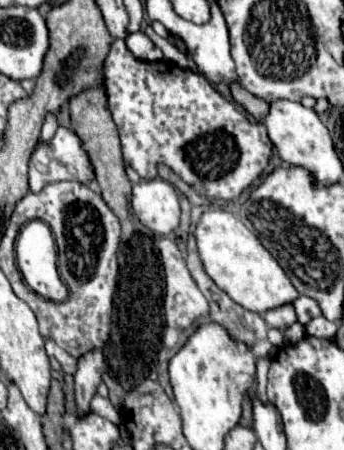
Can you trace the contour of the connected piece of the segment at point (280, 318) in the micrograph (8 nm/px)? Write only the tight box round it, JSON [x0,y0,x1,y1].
[263,303,297,331]

